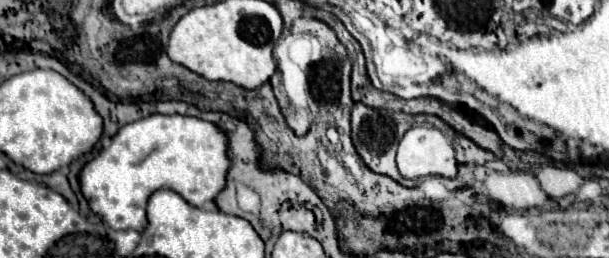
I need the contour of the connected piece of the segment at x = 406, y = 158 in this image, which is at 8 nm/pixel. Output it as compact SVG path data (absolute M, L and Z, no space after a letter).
M413 126L397 150L397 168L403 178L423 178L423 176L457 176L455 150L447 136L437 128Z

